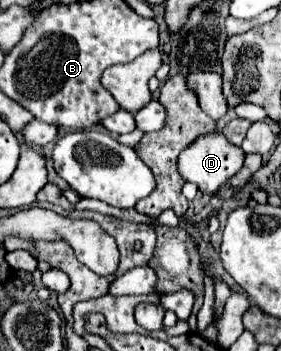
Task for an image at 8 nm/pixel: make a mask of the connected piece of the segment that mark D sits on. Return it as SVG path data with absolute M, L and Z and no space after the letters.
M207 132L197 136L179 156L179 172L187 182L193 182L199 186L199 192L203 194L215 194L219 186L231 178L241 166L243 166L245 154L241 152L239 146L233 146L225 140L223 134L219 132Z

